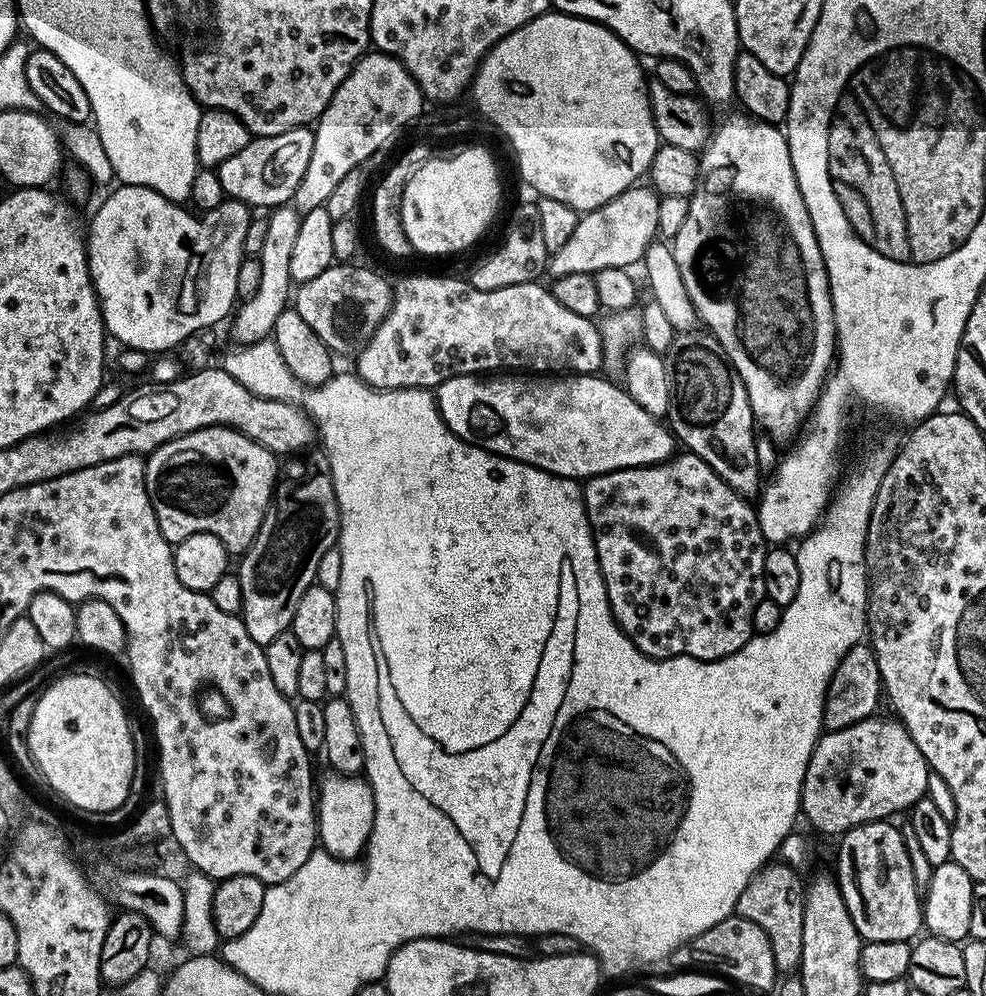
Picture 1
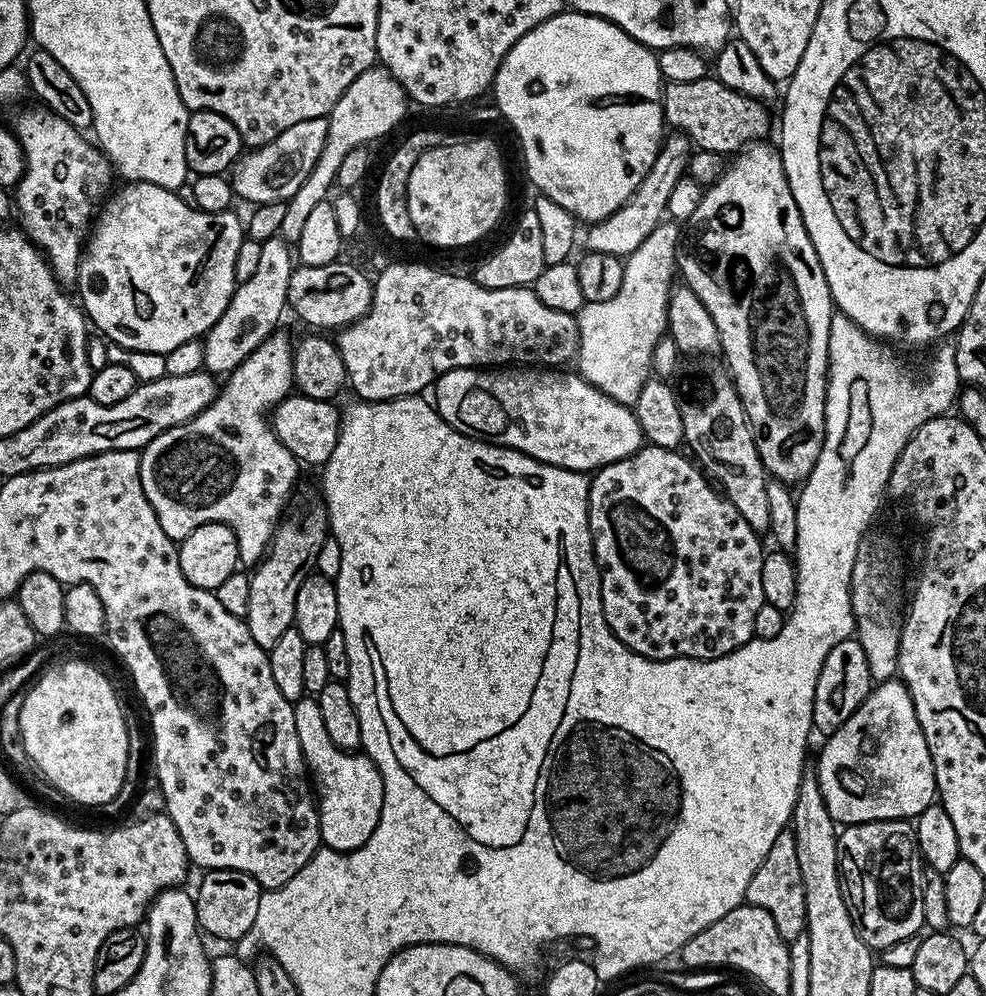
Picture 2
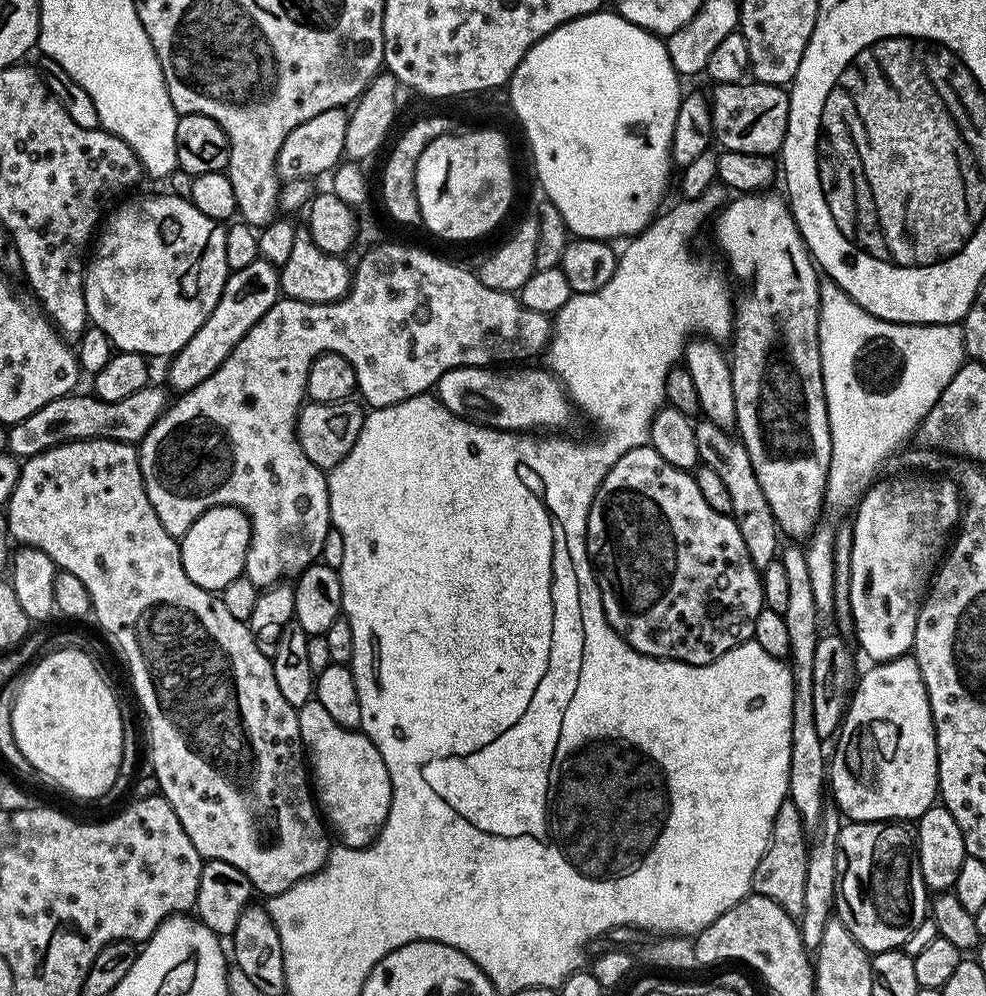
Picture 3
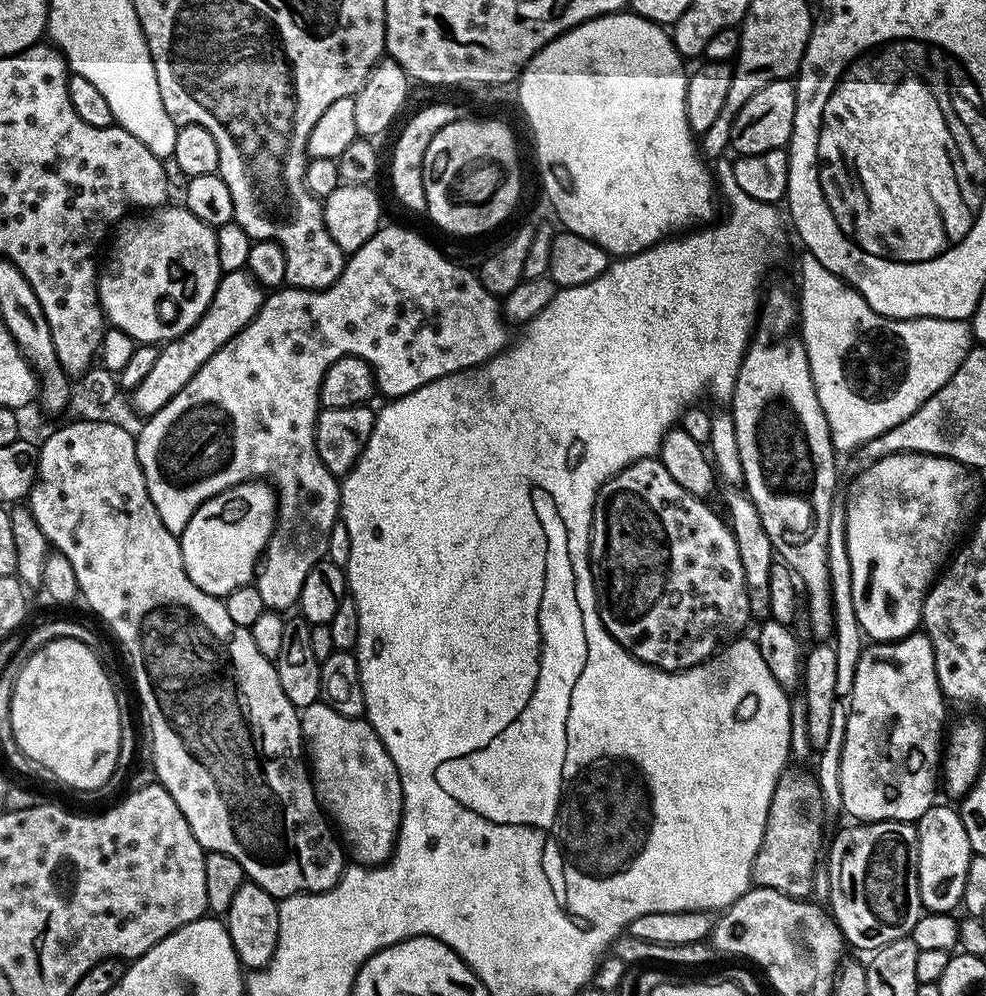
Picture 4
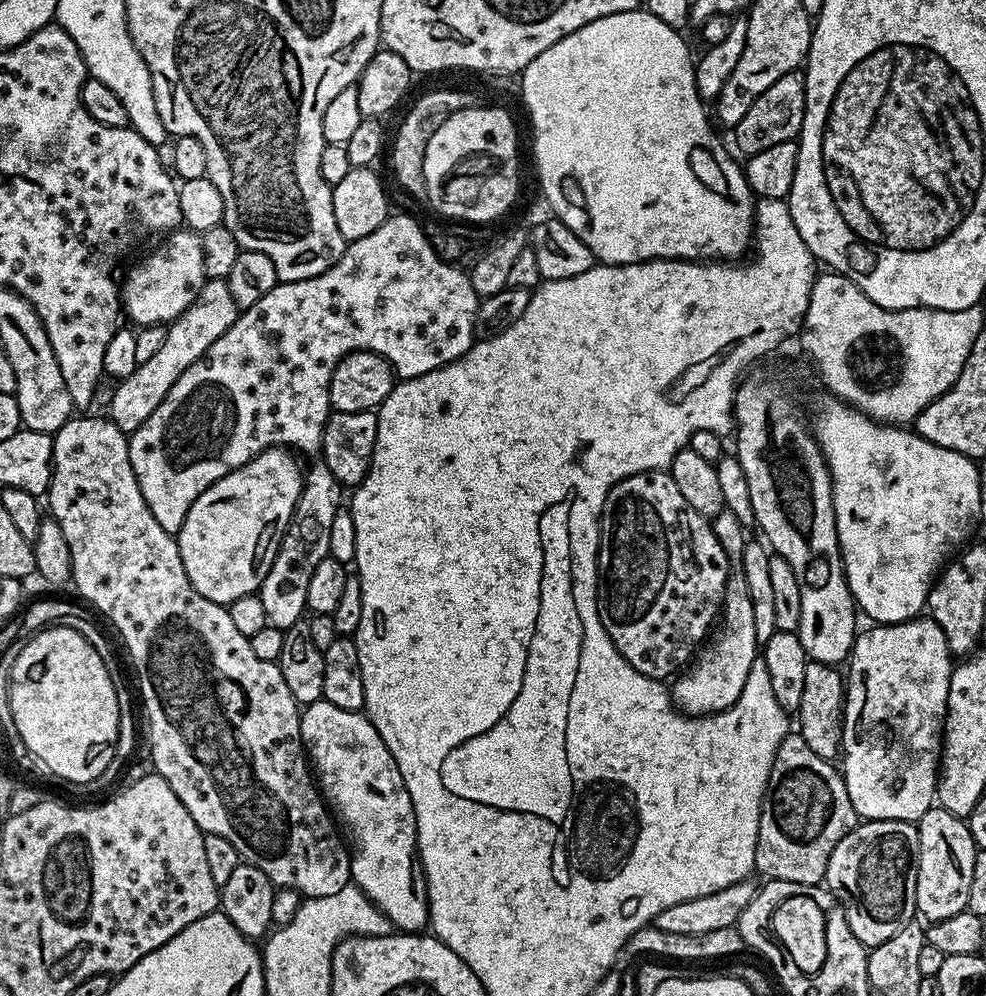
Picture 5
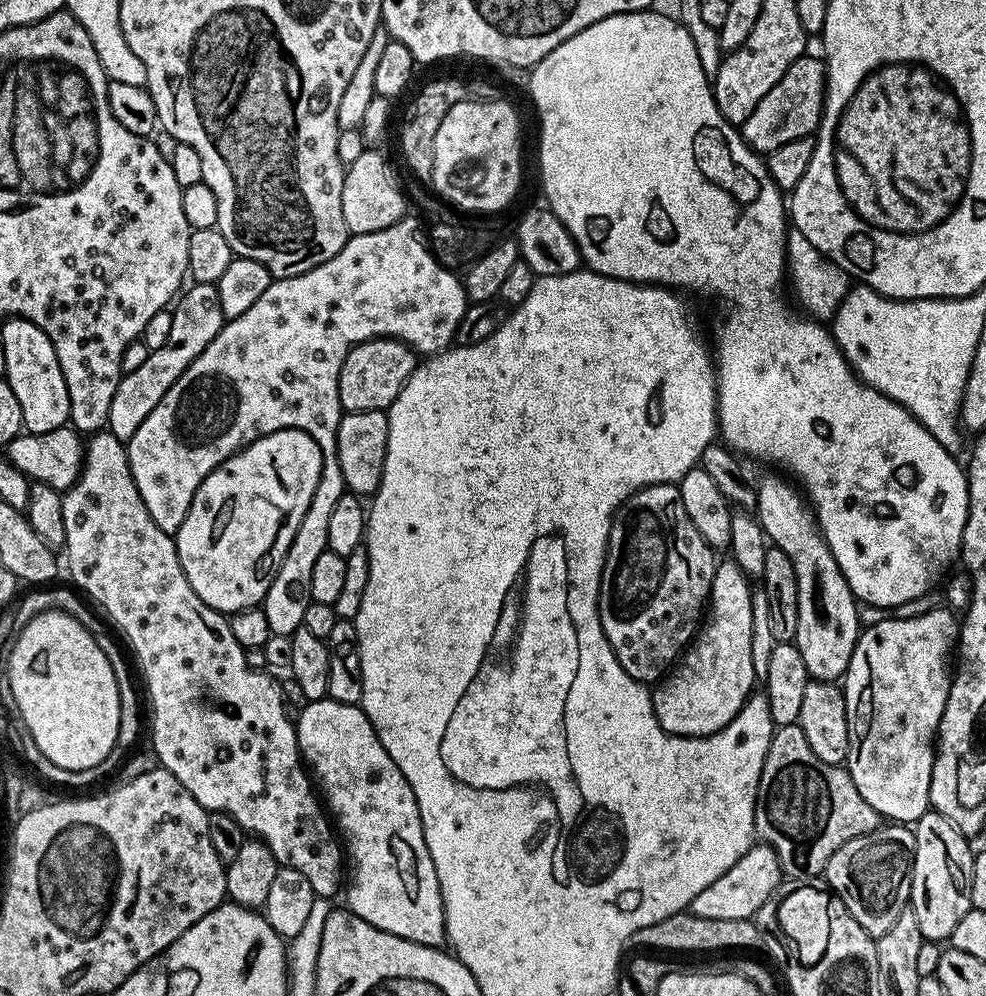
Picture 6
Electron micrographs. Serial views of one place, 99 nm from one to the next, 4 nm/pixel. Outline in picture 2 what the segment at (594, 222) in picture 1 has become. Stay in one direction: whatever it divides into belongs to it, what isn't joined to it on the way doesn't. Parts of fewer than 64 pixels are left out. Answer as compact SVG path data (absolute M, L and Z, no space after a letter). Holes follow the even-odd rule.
M669 131L665 135L664 143L660 145L658 158L654 158L654 166L650 166L638 190L634 190L628 201L618 210L614 210L614 214L610 214L604 220L595 221L589 227L592 229L588 232L587 251L627 258L631 252L638 250L638 246L642 246L642 242L646 242L646 238L650 238L650 234L665 219L670 194L678 180L687 173L688 160L693 151L694 145L684 133Z

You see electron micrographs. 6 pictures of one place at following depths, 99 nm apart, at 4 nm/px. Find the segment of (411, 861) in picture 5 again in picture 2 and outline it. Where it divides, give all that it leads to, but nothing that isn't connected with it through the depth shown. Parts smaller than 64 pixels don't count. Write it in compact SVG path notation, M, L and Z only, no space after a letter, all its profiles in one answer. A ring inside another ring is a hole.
M301 698L292 705L294 710L294 730L298 730L298 742L304 755L304 767L310 773L315 795L318 797L320 814L320 839L323 847L333 852L353 852L374 834L382 814L384 801L384 783L378 766L369 756L360 750L349 750L334 746L330 742L330 734L326 734L326 726L322 726L322 710L315 698Z

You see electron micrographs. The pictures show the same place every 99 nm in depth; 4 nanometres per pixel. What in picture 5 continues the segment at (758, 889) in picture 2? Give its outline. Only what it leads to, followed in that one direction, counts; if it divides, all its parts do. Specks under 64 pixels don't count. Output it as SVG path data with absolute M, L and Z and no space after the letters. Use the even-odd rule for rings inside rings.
M789 731L776 751L760 807L755 871L768 880L820 884L834 846L857 823L841 769L833 761L818 758L799 731Z

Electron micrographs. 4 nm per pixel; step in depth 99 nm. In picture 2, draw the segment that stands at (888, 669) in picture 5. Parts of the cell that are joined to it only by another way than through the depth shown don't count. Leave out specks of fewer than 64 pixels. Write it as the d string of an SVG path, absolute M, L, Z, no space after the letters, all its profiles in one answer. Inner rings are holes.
M893 678L890 680L879 681L869 692L868 697L862 702L862 706L858 706L858 710L837 732L831 733L827 737L828 740L824 744L824 749L820 752L820 761L814 765L814 771L820 789L822 790L822 798L826 802L826 810L830 810L830 818L836 821L837 825L847 826L849 824L865 824L871 820L907 820L920 816L922 810L926 810L937 799L938 793L936 790L936 779L934 778L934 762L930 758L930 746L926 746L926 734L922 734L922 726L916 717L914 710L914 702L910 698L908 688L903 680Z

